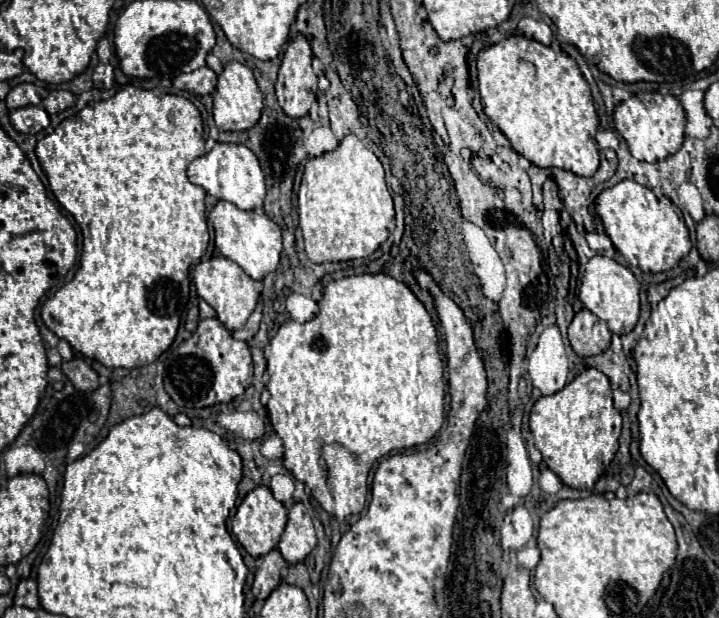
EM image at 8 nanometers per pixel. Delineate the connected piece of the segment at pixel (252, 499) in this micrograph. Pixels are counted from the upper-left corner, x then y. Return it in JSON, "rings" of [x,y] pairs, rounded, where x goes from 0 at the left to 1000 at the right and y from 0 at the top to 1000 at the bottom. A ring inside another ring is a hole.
{"rings":[[[359,786],[350,796],[345,796],[342,806],[337,809],[337,816],[331,819],[331,828],[323,841],[323,864],[328,867],[328,874],[337,880],[337,887],[348,900],[353,900],[353,903],[367,900],[384,887],[384,880],[398,854],[398,845],[401,845],[398,832],[401,832],[398,822],[387,809],[381,809],[378,796],[370,786]]]}

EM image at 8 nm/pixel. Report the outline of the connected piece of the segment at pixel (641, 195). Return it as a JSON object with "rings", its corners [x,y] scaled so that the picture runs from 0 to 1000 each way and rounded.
{"rings":[[[865,291],[857,301],[840,307],[826,330],[854,401],[873,427],[879,427],[885,417],[893,440],[929,440],[951,414],[957,414],[962,398],[957,369],[946,340],[928,319],[922,317],[917,324],[904,304],[882,291]]]}

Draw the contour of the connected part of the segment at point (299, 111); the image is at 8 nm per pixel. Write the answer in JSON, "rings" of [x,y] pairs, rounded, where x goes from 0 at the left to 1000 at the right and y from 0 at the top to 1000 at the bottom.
{"rings":[[[414,55],[395,84],[384,129],[384,159],[406,191],[426,188],[439,162],[442,126],[431,107],[434,94],[434,78],[423,55]]]}

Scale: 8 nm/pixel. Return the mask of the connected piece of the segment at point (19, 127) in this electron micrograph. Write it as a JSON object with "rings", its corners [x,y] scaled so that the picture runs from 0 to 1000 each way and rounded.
{"rings":[[[33,172],[14,181],[14,201],[22,214],[31,217],[53,217],[56,210],[67,207],[70,191],[61,175],[53,172]]]}

